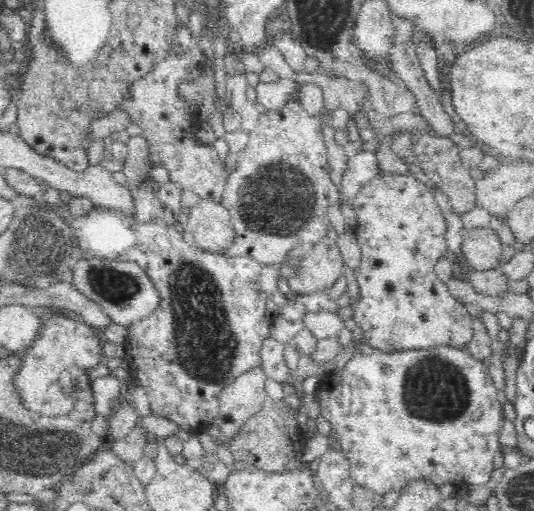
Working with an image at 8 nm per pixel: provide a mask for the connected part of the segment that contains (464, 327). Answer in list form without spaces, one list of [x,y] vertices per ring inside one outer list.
[[[395,176],[387,181],[391,181],[389,187],[362,187],[351,203],[357,213],[356,240],[361,248],[361,263],[354,269],[360,287],[359,299],[351,305],[351,319],[361,327],[365,344],[383,353],[446,346],[464,349],[473,336],[473,319],[433,270],[439,257],[448,251],[445,240],[447,221],[427,183],[421,183],[413,176]]]

